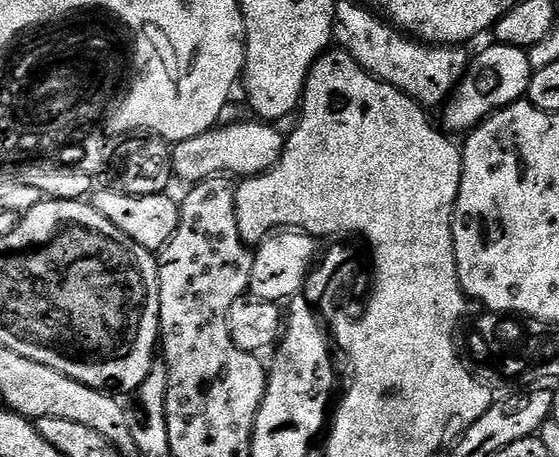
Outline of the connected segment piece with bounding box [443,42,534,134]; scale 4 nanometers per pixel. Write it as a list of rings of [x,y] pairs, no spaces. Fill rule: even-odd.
[[[495,43],[490,45],[489,48],[482,49],[477,56],[471,57],[468,71],[464,73],[463,80],[456,85],[446,107],[443,109],[443,111],[445,110],[445,122],[456,132],[467,133],[474,129],[476,125],[484,123],[493,113],[502,108],[508,108],[512,104],[519,104],[527,97],[528,88],[532,85],[532,73],[534,71],[534,63],[532,64],[531,58],[524,53],[527,51],[515,44]]]

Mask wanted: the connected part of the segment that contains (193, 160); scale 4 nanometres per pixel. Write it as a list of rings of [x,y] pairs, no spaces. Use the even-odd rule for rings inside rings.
[[[255,122],[256,124],[228,124],[217,126],[209,132],[198,134],[189,140],[181,140],[172,148],[172,170],[177,181],[181,180],[185,186],[200,184],[209,178],[220,178],[227,174],[232,178],[247,178],[250,176],[260,176],[263,172],[268,172],[280,161],[284,155],[286,143],[285,133],[280,133],[279,127],[268,122]]]

